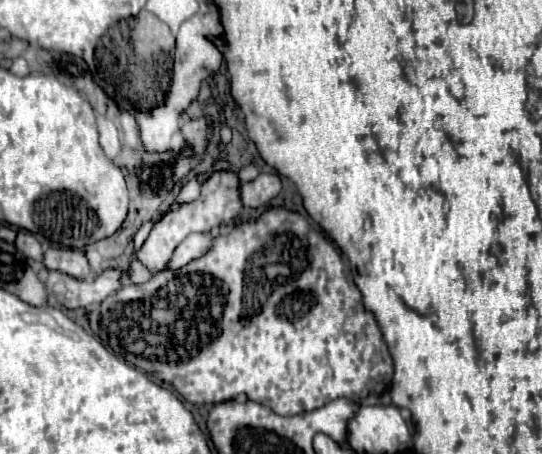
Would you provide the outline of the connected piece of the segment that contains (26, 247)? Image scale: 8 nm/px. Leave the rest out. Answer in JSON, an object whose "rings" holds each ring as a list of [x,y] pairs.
{"rings":[[[18,230],[16,246],[18,246],[18,250],[22,250],[22,254],[26,254],[28,258],[34,258],[36,262],[42,262],[42,246],[40,246],[40,242],[38,242],[28,230]]]}

